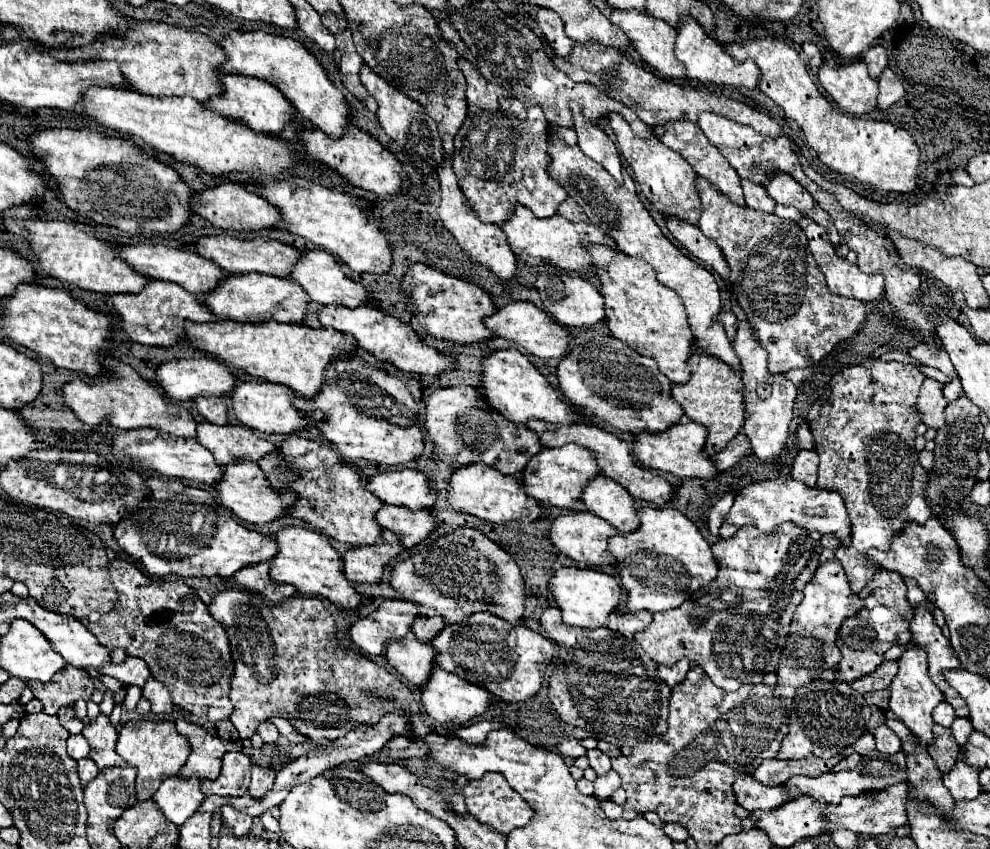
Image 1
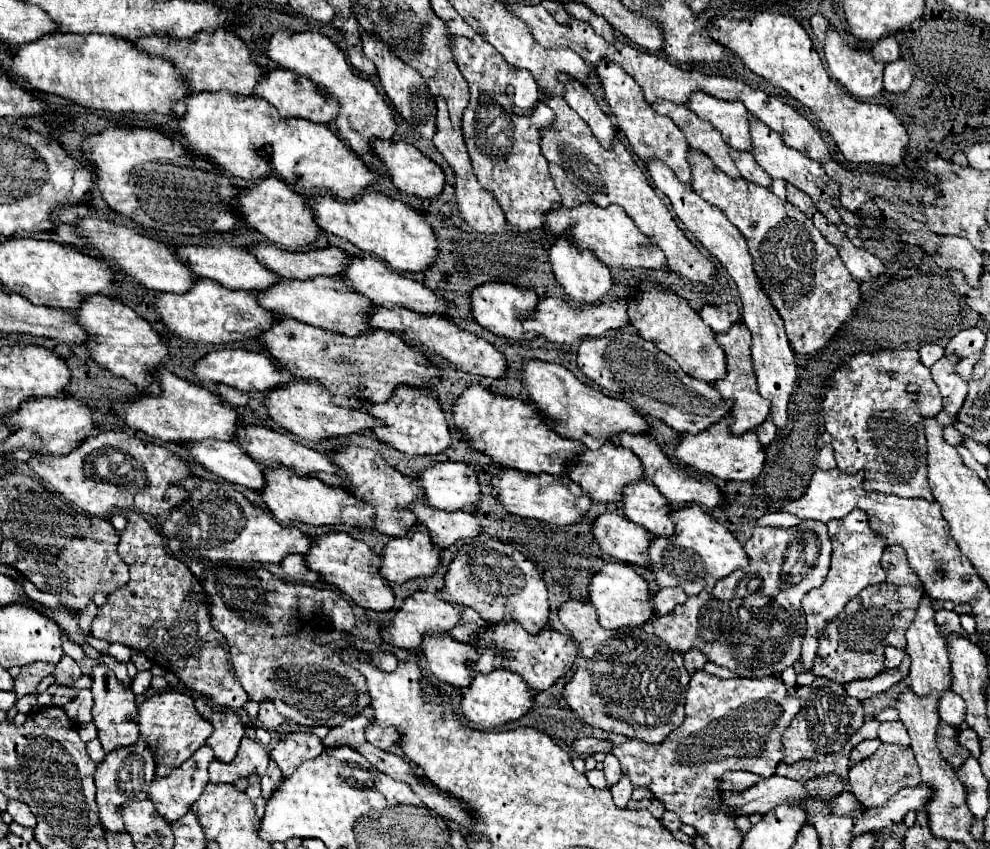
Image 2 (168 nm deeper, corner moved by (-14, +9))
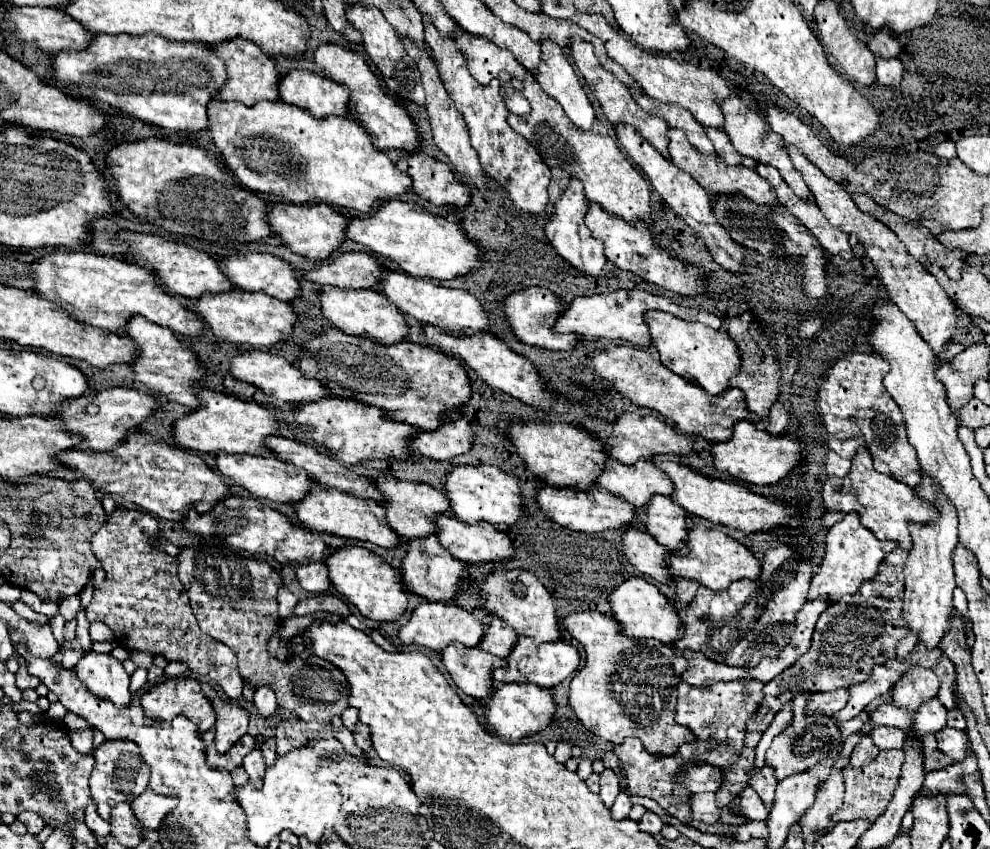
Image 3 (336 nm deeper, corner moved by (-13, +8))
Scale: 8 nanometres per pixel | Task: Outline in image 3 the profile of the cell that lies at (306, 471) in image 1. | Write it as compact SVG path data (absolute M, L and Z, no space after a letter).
M381 471L373 481L375 481L377 489L381 491L381 495L385 497L383 507L385 507L385 511L387 511L387 523L389 523L389 527L391 527L397 535L401 535L401 537L413 539L413 537L427 537L427 535L435 533L433 515L449 511L447 497L445 497L441 491L433 489L431 485L427 485L427 483L397 481L393 475L383 473L383 471Z

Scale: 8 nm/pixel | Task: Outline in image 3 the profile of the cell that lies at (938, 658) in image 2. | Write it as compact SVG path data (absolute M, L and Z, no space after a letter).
M923 475L923 487L917 493L941 511L941 519L927 523L925 527L911 527L911 537L915 539L915 551L909 551L905 561L905 597L903 597L903 619L907 623L907 631L915 637L915 645L925 645L929 651L937 649L943 635L949 631L953 607L953 589L955 573L953 573L953 549L957 547L957 515L955 507L947 503L939 491L939 485L931 483Z

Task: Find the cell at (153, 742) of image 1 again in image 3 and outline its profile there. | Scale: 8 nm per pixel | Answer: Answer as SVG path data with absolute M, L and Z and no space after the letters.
M169 679L157 683L141 697L141 705L149 719L169 721L183 715L199 727L199 733L215 725L215 711L203 697L195 679Z

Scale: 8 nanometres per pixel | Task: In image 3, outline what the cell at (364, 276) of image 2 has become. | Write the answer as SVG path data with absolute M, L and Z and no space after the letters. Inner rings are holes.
M389 271L381 279L381 289L379 293L387 297L403 315L411 315L423 325L435 325L439 329L445 329L447 333L477 333L477 331L487 331L487 315L481 307L481 303L461 291L461 289L447 289L439 287L427 279L415 279L411 275L399 273L399 271ZM471 329L471 331L465 331Z

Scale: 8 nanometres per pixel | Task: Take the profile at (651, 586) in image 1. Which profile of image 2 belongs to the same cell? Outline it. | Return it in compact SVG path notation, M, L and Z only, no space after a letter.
M688 506L672 512L676 532L668 538L654 538L650 544L652 572L658 586L680 586L688 596L696 596L702 590L712 588L718 580L734 570L748 566L748 554L744 546L732 536L732 532L708 516L700 506Z

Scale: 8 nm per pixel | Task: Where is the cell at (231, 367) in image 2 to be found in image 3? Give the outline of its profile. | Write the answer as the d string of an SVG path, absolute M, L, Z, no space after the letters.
M243 351L243 353L235 355L231 359L231 363L229 363L229 371L231 371L231 375L235 379L245 381L245 383L261 389L265 395L269 395L269 397L273 397L277 401L307 403L307 401L315 401L315 399L321 399L323 395L327 395L327 391L323 389L323 385L317 379L305 377L287 359L283 359L279 355L271 355L267 351Z

